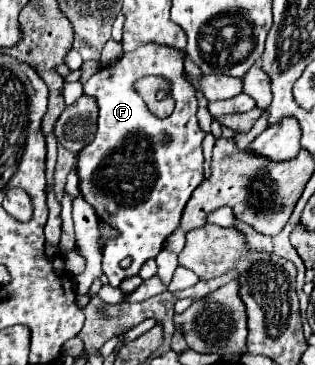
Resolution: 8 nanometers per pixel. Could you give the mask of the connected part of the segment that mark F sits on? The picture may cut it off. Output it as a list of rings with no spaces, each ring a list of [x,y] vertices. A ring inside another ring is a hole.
[[[143,45],[131,53],[123,53],[121,59],[109,67],[101,67],[87,83],[83,83],[83,95],[95,97],[99,107],[99,127],[95,139],[85,145],[75,161],[79,175],[79,191],[85,201],[95,209],[99,221],[107,221],[111,229],[117,229],[117,237],[103,241],[103,273],[109,277],[111,287],[127,277],[139,273],[141,265],[147,259],[157,257],[163,249],[165,239],[177,229],[181,211],[189,201],[193,189],[203,181],[203,151],[201,143],[205,139],[203,129],[197,121],[197,97],[193,87],[185,81],[183,69],[183,51],[165,47],[165,45]],[[145,75],[157,75],[171,83],[169,95],[175,99],[175,111],[167,119],[153,117],[145,101],[133,91],[133,81]]]

